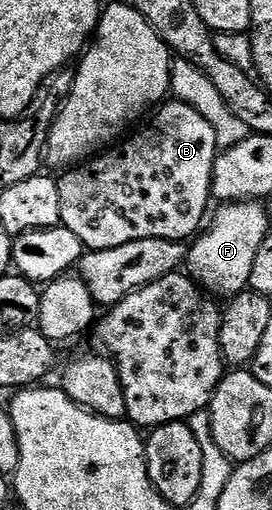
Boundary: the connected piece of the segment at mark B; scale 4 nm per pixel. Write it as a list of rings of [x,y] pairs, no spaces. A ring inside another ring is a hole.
[[[178,100],[166,101],[164,105],[152,115],[152,117],[153,116],[154,118],[151,119],[142,130],[135,131],[136,129],[134,129],[128,137],[124,140],[118,141],[112,148],[106,149],[104,152],[98,153],[96,156],[80,164],[74,165],[72,168],[66,169],[64,173],[62,173],[65,175],[63,175],[62,178],[58,177],[56,179],[57,188],[59,190],[61,225],[68,228],[71,232],[75,232],[75,236],[79,236],[81,245],[86,251],[119,248],[119,244],[131,244],[131,240],[151,240],[152,238],[158,238],[159,240],[179,242],[192,239],[194,235],[202,229],[203,219],[206,217],[205,205],[207,205],[208,202],[211,202],[213,162],[217,159],[219,153],[215,130],[211,128],[211,124],[209,124],[207,120],[204,119],[204,116],[192,107],[191,104],[180,102]]]

